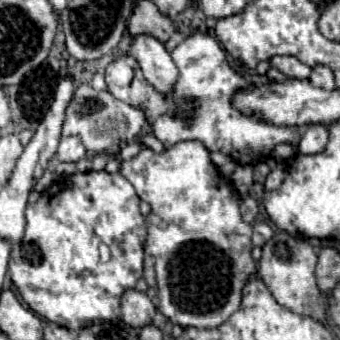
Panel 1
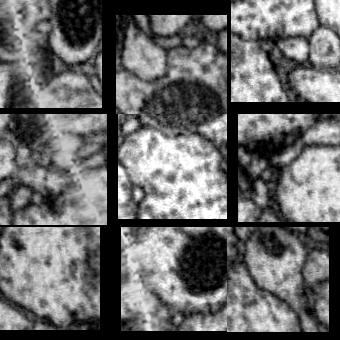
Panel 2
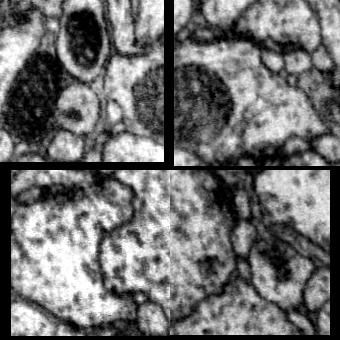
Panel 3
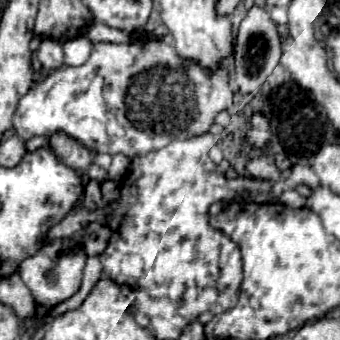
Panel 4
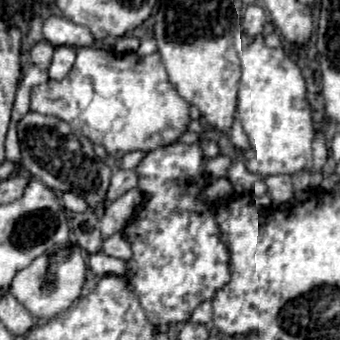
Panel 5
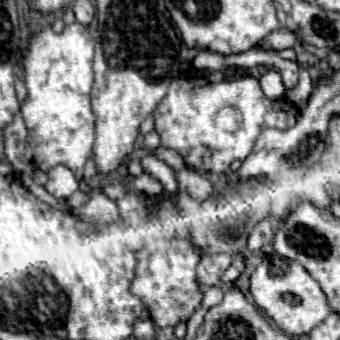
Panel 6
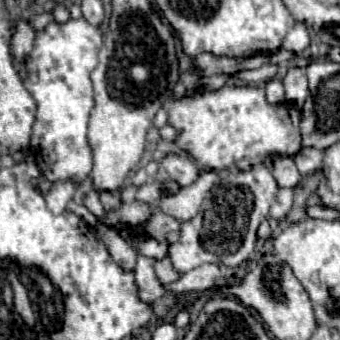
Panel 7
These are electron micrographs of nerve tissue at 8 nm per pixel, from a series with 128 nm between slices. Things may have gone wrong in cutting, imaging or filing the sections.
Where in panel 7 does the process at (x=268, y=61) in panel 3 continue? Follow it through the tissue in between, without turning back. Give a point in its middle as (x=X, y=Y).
(x=275, y=92)

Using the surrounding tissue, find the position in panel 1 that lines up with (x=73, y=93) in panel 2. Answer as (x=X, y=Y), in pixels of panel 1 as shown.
(x=87, y=106)

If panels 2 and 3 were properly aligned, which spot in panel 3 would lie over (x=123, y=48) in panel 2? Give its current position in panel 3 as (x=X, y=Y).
(x=116, y=32)

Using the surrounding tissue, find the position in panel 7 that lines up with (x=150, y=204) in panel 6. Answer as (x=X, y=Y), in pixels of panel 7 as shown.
(x=154, y=201)

